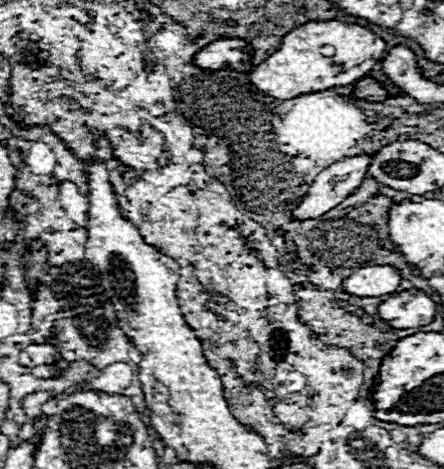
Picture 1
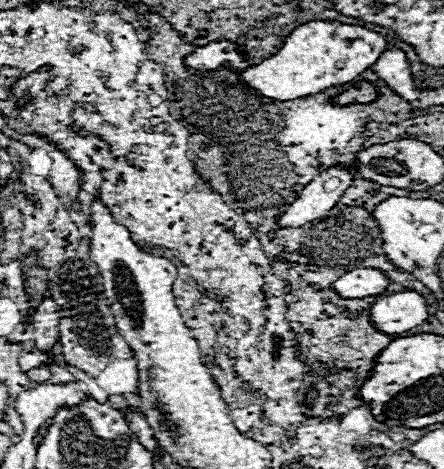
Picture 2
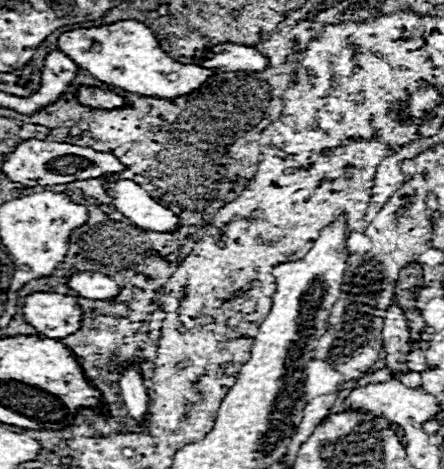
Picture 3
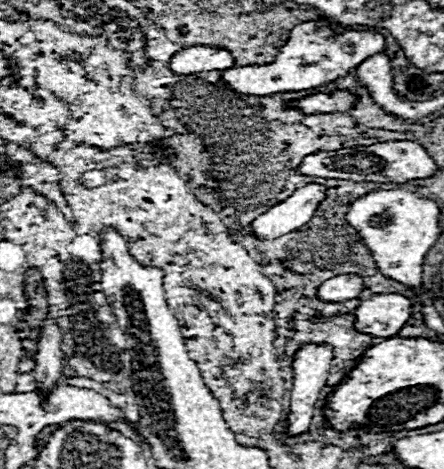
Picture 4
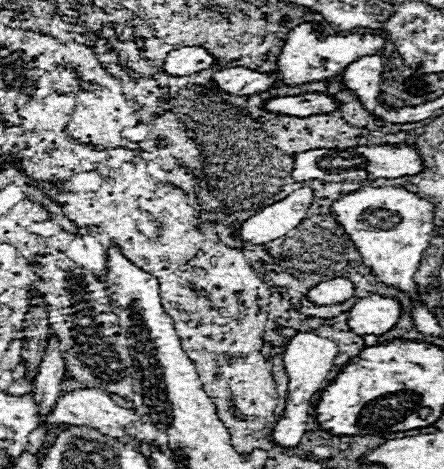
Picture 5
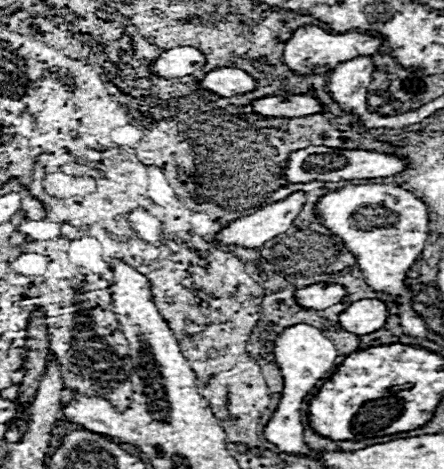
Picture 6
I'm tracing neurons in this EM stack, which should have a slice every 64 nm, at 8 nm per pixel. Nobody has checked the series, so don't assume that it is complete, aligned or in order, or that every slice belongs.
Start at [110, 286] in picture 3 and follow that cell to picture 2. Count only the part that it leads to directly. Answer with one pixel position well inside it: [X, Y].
[363, 283]

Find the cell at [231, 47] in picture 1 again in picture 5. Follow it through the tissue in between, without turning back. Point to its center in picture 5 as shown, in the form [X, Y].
[186, 61]

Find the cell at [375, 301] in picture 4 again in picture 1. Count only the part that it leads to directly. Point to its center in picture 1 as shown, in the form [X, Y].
[411, 309]

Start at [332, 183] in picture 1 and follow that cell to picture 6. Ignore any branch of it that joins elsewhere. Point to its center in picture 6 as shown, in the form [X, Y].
[272, 221]

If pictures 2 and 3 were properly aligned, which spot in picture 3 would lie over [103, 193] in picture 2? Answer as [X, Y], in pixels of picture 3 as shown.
[340, 193]

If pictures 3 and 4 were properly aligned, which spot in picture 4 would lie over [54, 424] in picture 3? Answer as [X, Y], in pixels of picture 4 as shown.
[389, 424]

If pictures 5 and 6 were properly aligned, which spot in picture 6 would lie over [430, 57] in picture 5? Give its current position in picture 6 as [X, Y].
[430, 57]

